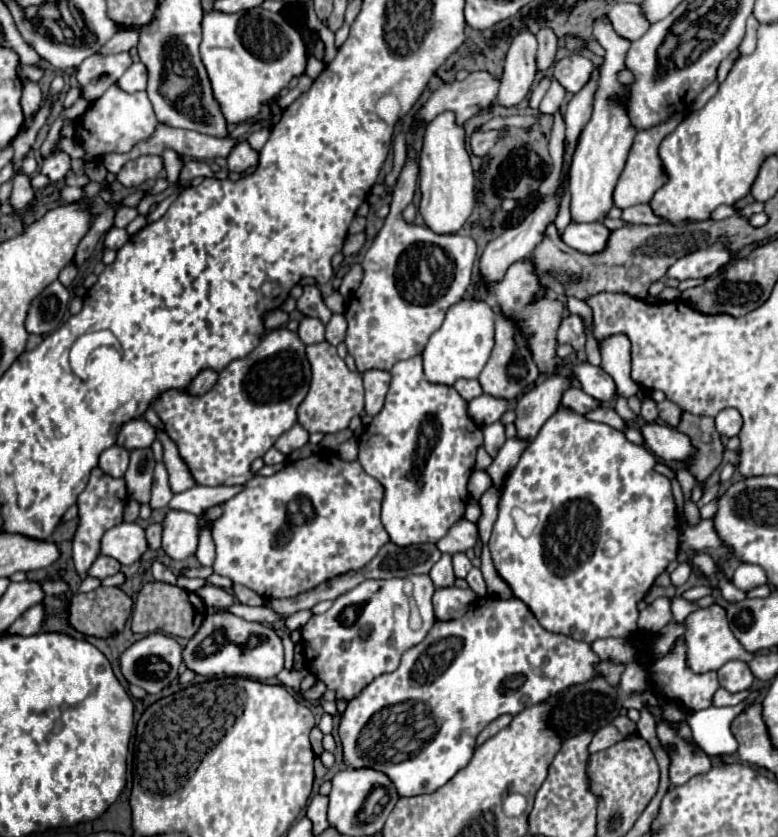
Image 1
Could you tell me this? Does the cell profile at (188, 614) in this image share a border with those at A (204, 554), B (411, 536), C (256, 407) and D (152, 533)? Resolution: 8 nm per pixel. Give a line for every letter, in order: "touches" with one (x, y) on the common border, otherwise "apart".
A: apart
B: apart
C: apart
D: apart

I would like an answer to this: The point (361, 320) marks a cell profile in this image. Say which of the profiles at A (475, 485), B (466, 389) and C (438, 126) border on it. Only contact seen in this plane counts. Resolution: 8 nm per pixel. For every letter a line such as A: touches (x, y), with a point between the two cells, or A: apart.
A: apart
B: apart
C: touches (436, 231)

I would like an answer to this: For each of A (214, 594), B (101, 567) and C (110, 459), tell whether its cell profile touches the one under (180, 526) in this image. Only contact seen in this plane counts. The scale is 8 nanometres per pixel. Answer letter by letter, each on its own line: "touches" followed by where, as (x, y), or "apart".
A: apart
B: apart
C: apart

